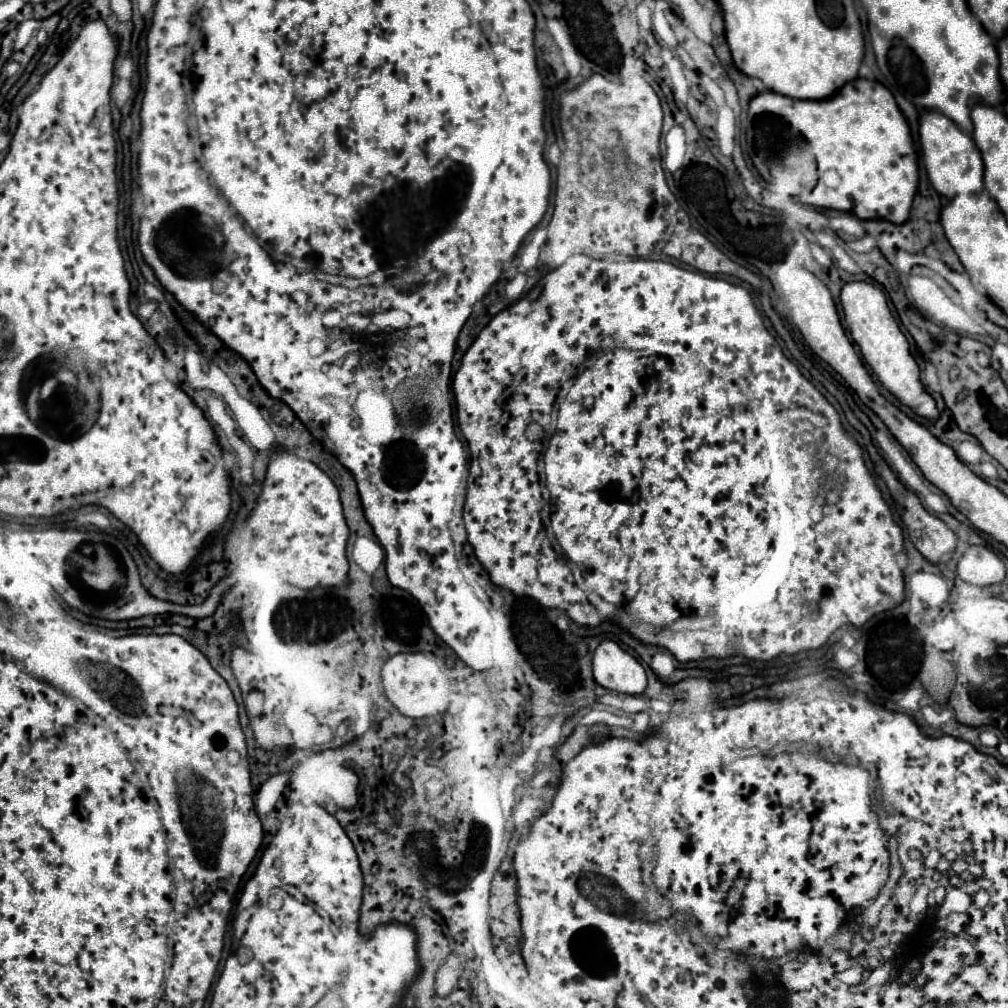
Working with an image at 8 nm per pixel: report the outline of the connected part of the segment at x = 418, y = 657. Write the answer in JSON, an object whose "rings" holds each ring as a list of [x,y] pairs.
{"rings":[[[422,652],[414,654],[396,654],[390,660],[386,660],[382,668],[382,682],[384,692],[388,700],[400,710],[400,714],[410,718],[428,718],[444,712],[448,708],[448,696],[450,696],[450,678],[444,674],[444,670],[430,660]]]}

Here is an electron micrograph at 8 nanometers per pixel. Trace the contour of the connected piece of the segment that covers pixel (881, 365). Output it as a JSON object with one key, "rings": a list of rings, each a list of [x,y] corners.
{"rings":[[[848,282],[840,290],[840,302],[852,340],[858,344],[864,362],[874,370],[880,384],[888,392],[892,392],[904,406],[912,408],[918,416],[928,420],[938,420],[940,412],[936,408],[936,402],[920,382],[920,368],[910,352],[906,336],[902,334],[896,318],[888,308],[884,292],[870,282]]]}

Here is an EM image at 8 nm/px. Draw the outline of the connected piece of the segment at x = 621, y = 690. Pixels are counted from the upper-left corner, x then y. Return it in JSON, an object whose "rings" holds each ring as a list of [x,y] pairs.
{"rings":[[[604,640],[592,658],[594,680],[618,694],[642,694],[646,688],[644,666],[620,648],[614,640]]]}

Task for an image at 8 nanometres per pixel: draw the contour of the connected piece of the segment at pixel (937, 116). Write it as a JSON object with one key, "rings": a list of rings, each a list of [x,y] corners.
{"rings":[[[926,112],[920,120],[920,144],[924,154],[924,166],[934,190],[944,198],[958,194],[978,194],[984,188],[984,162],[972,136],[964,134],[950,118],[940,112]]]}

